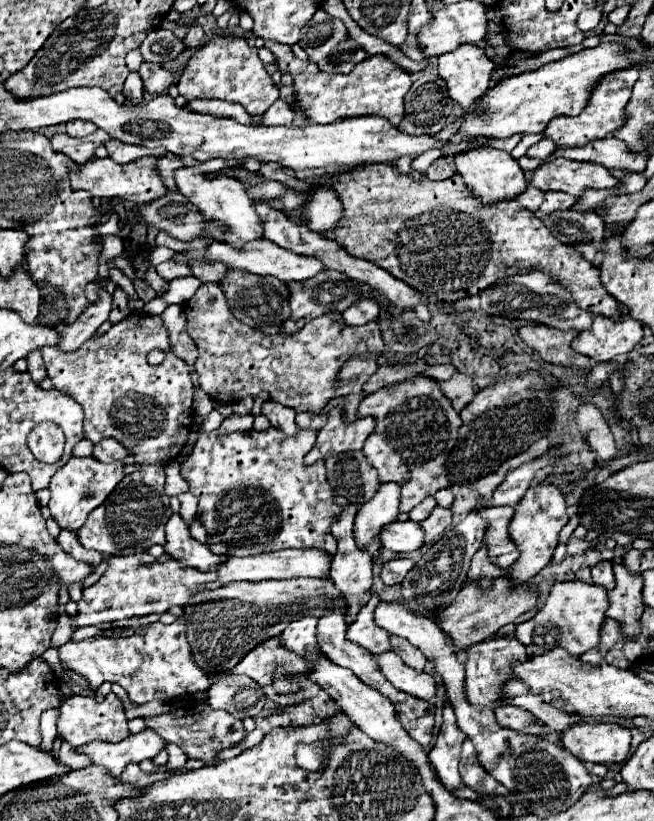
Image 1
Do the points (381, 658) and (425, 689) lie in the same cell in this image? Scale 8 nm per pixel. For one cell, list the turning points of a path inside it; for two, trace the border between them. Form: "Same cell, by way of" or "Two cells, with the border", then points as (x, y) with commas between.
Same cell, by way of (403, 676)

